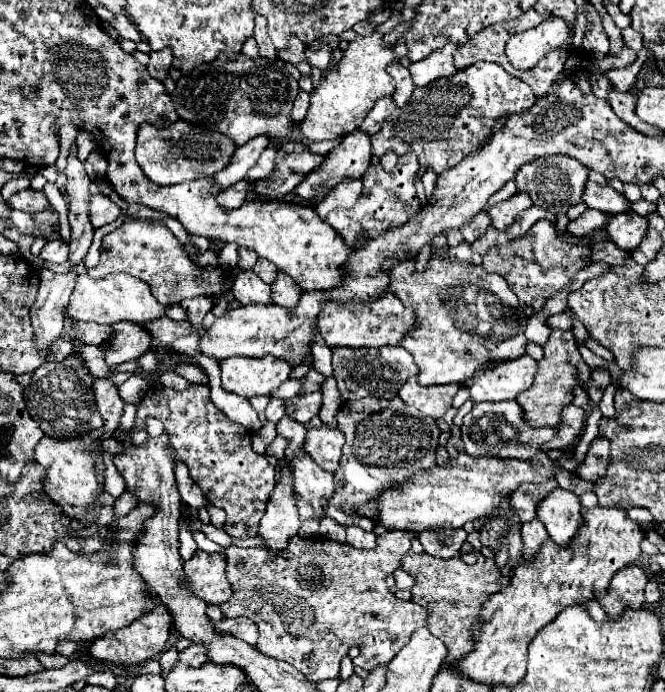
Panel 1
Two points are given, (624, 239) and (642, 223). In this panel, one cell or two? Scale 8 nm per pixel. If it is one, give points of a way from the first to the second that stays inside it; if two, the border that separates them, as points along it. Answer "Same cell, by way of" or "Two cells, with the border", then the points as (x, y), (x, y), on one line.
Same cell, by way of (623, 230)

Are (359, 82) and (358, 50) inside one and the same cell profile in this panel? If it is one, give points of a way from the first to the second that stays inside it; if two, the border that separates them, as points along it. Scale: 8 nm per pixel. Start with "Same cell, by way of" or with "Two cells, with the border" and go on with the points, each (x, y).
Same cell, by way of (363, 66)

